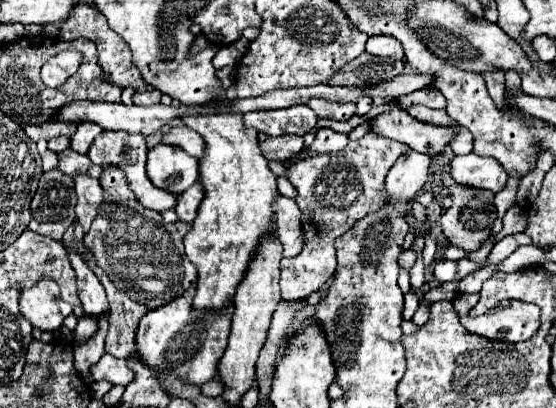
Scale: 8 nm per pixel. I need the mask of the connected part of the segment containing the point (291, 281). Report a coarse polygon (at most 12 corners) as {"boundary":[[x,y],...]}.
{"boundary":[[368,131],[288,169],[306,245],[282,258],[282,299],[336,271],[334,239],[382,207],[408,145]]}

